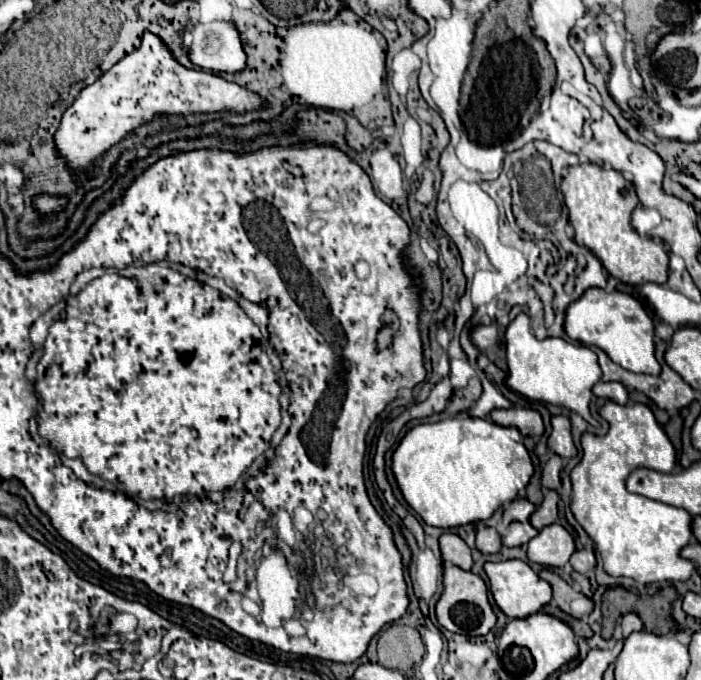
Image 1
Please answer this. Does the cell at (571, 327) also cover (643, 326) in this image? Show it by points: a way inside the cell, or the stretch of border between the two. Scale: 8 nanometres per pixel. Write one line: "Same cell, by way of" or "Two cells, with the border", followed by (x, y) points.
Same cell, by way of (618, 319), (641, 325)

